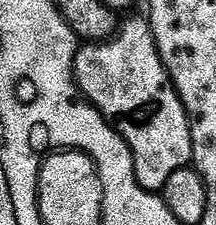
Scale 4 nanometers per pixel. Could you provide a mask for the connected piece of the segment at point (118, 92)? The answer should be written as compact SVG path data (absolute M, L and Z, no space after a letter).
M134 16L131 20L123 19L120 24L120 31L113 38L101 42L86 42L79 47L78 54L74 58L74 78L78 82L78 91L89 103L93 104L107 120L113 124L115 130L124 138L124 142L130 147L130 153L134 159L134 173L138 179L138 185L146 192L155 194L161 193L163 186L176 174L176 170L191 167L194 158L194 143L192 142L192 130L190 129L190 116L186 113L186 107L183 106L181 98L174 91L174 83L170 80L170 71L164 66L162 56L158 53L158 46L154 31L150 29L149 19Z

